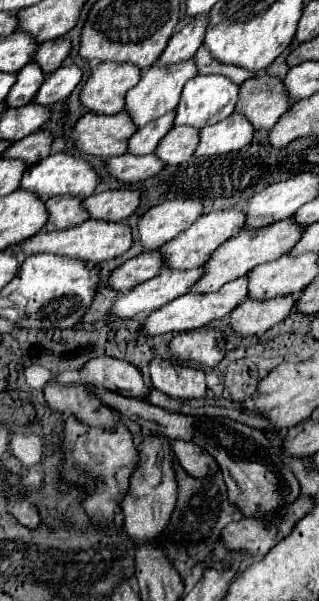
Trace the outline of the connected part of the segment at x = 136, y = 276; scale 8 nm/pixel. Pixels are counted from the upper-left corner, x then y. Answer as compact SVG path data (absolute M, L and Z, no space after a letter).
M141 253L129 261L125 261L123 265L115 267L109 273L109 281L107 287L117 291L117 293L125 293L131 291L131 287L135 287L137 283L143 283L147 279L151 279L153 275L157 275L163 267L163 259L157 253Z

